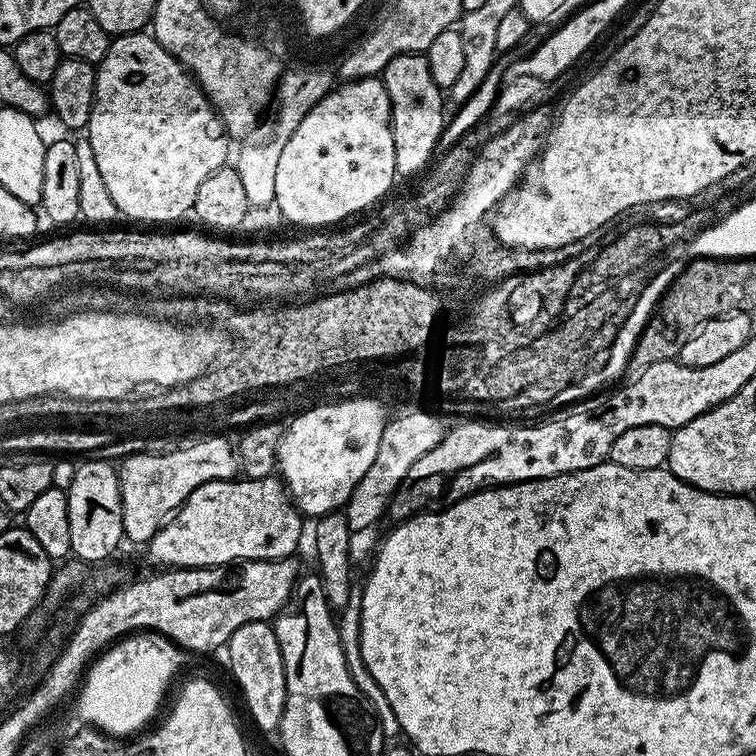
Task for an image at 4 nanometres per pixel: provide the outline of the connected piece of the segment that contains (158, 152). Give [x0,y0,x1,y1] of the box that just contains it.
[86,30,230,226]

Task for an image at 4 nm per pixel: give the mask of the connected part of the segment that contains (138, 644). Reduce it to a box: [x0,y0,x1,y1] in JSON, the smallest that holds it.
[58,634,176,740]

